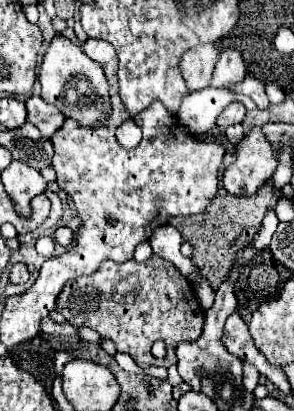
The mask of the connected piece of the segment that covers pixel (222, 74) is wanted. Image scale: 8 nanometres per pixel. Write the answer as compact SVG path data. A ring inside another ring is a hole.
M227 48L227 50L221 52L221 58L215 66L211 86L213 88L225 88L233 82L243 80L245 74L247 74L247 68L245 68L241 52L237 48Z

